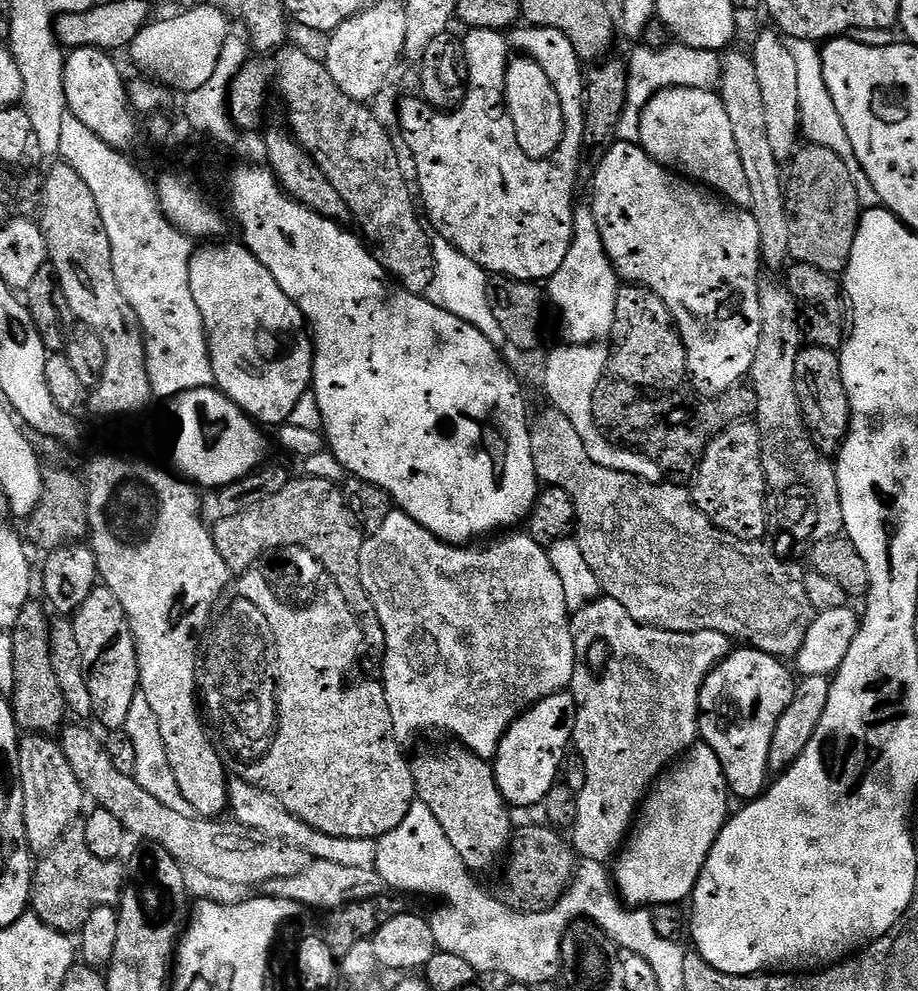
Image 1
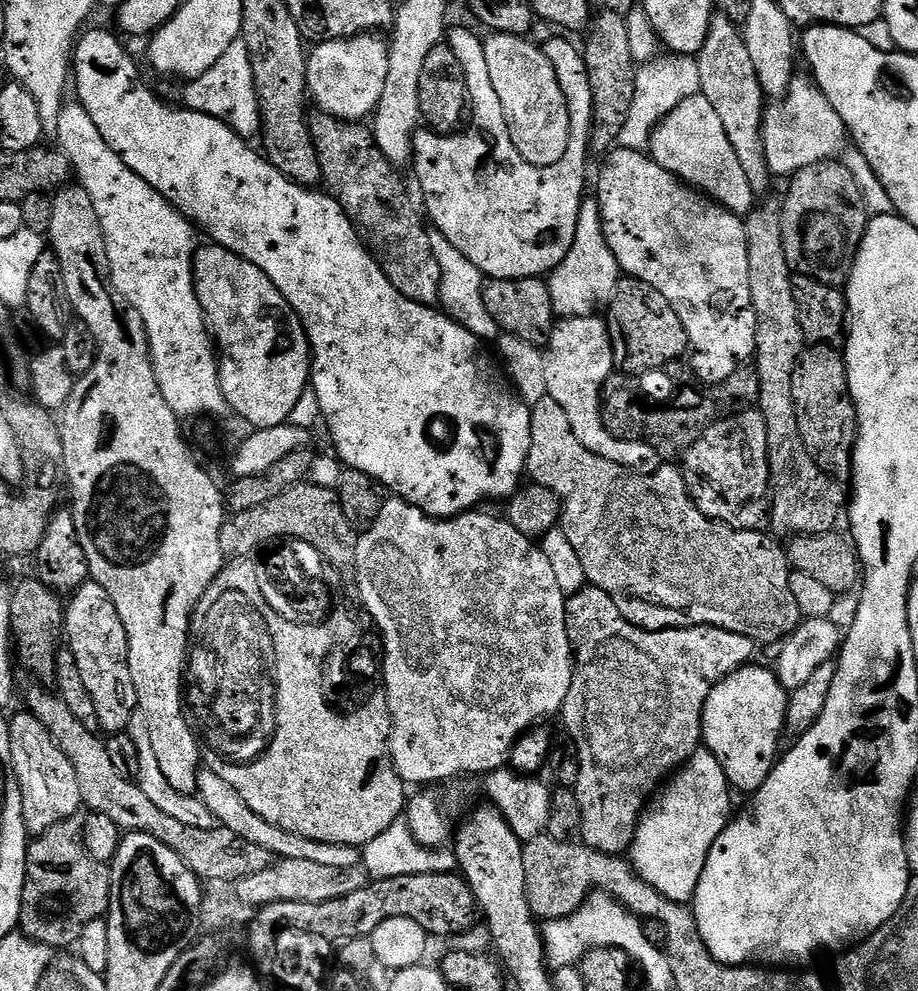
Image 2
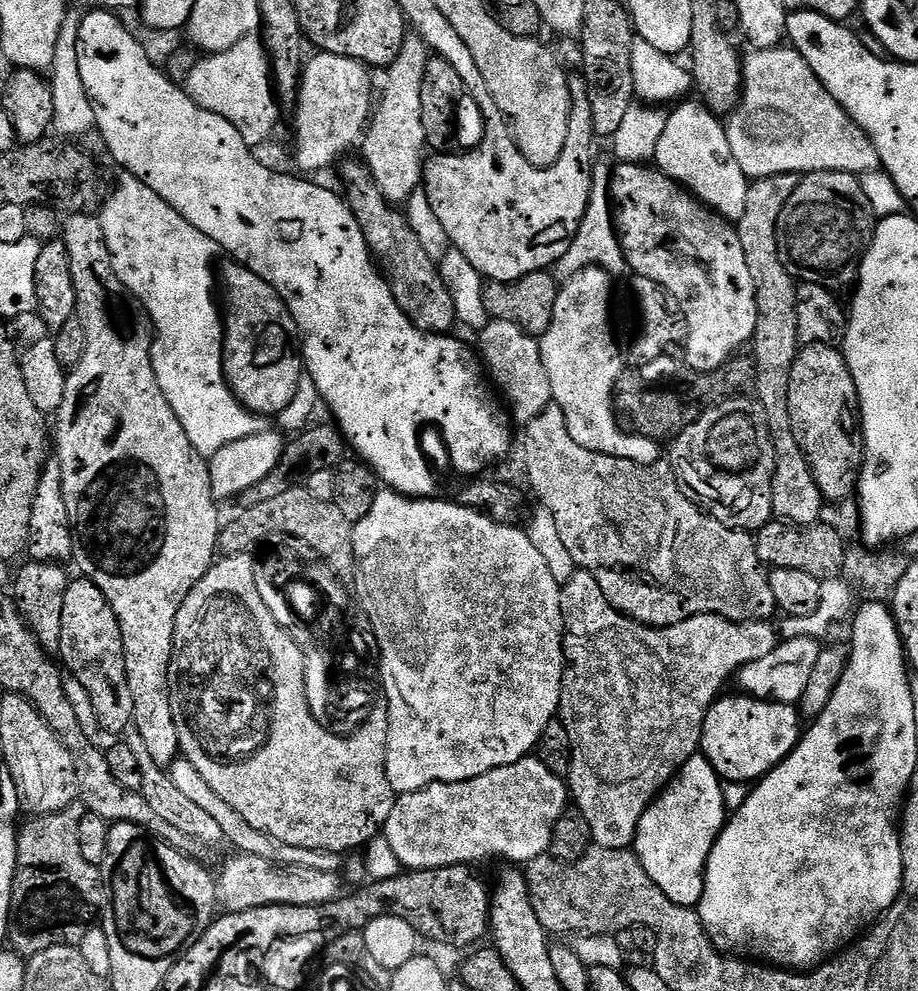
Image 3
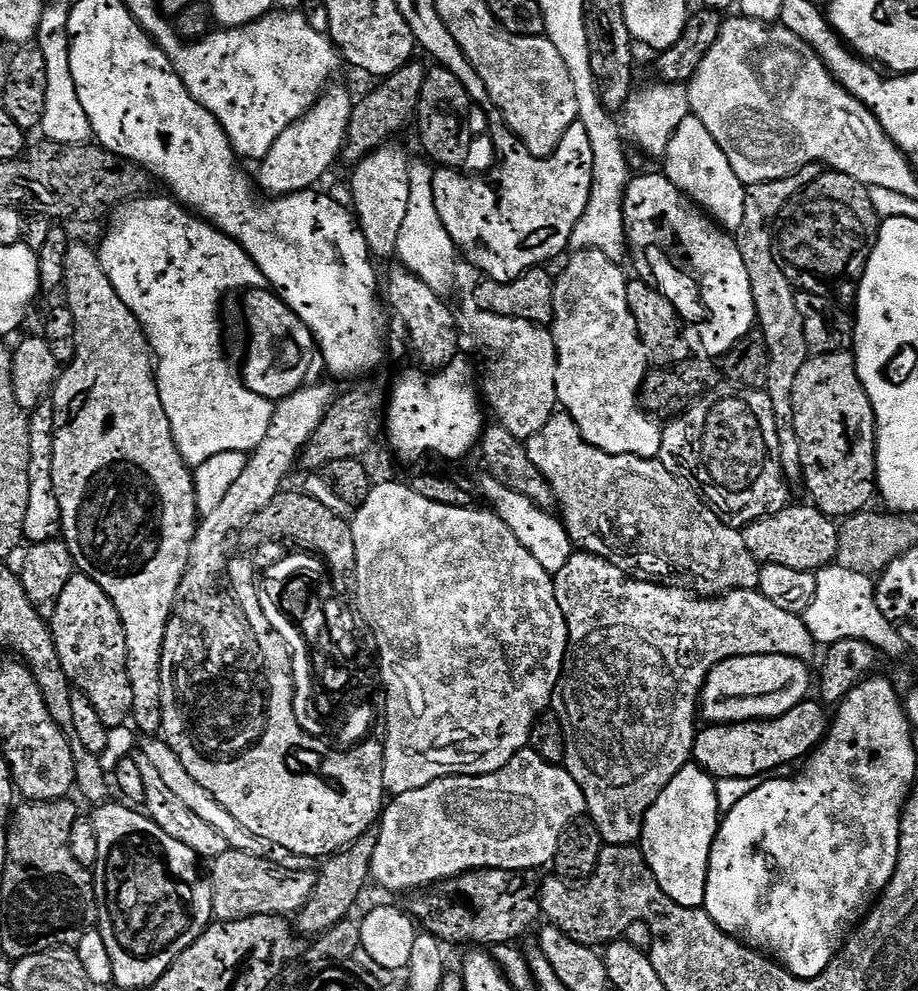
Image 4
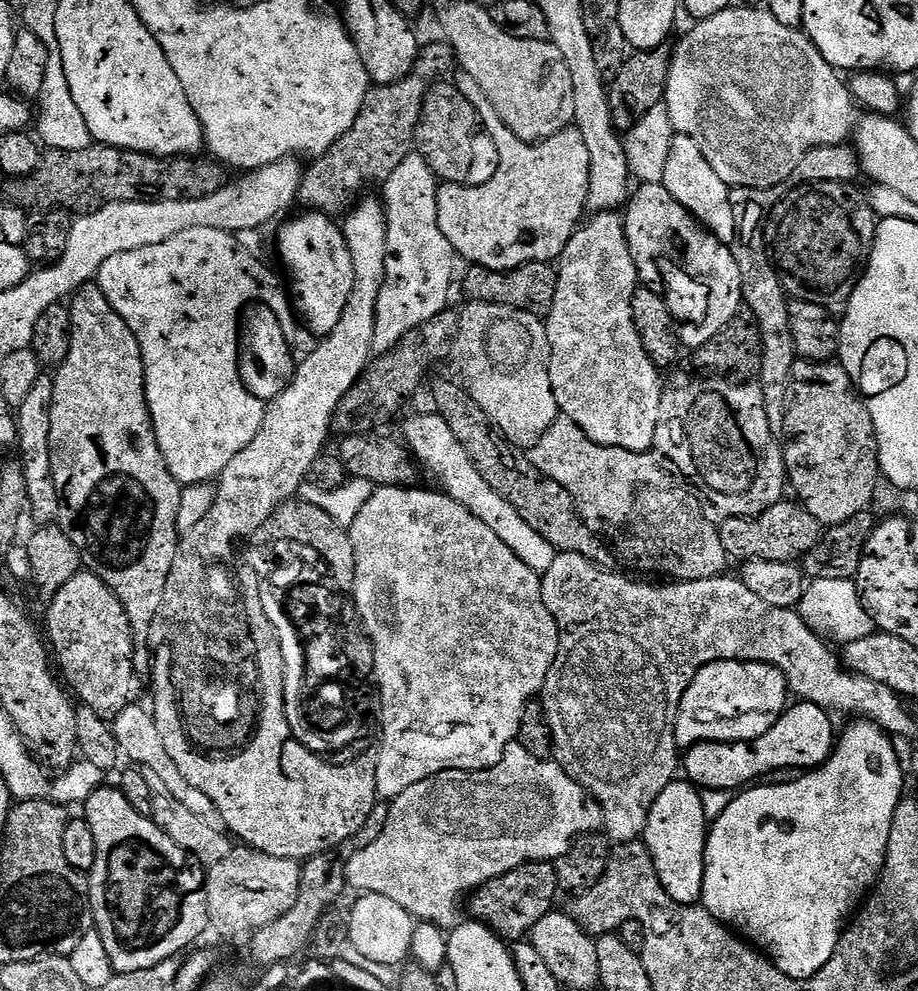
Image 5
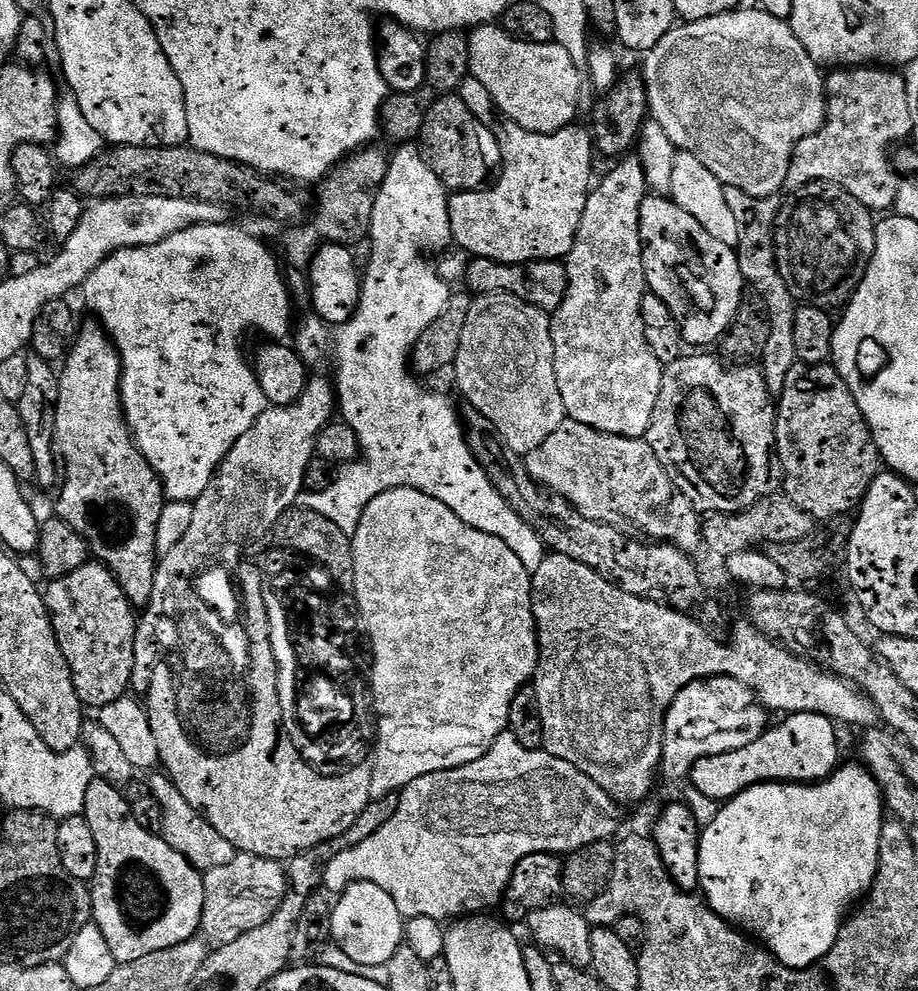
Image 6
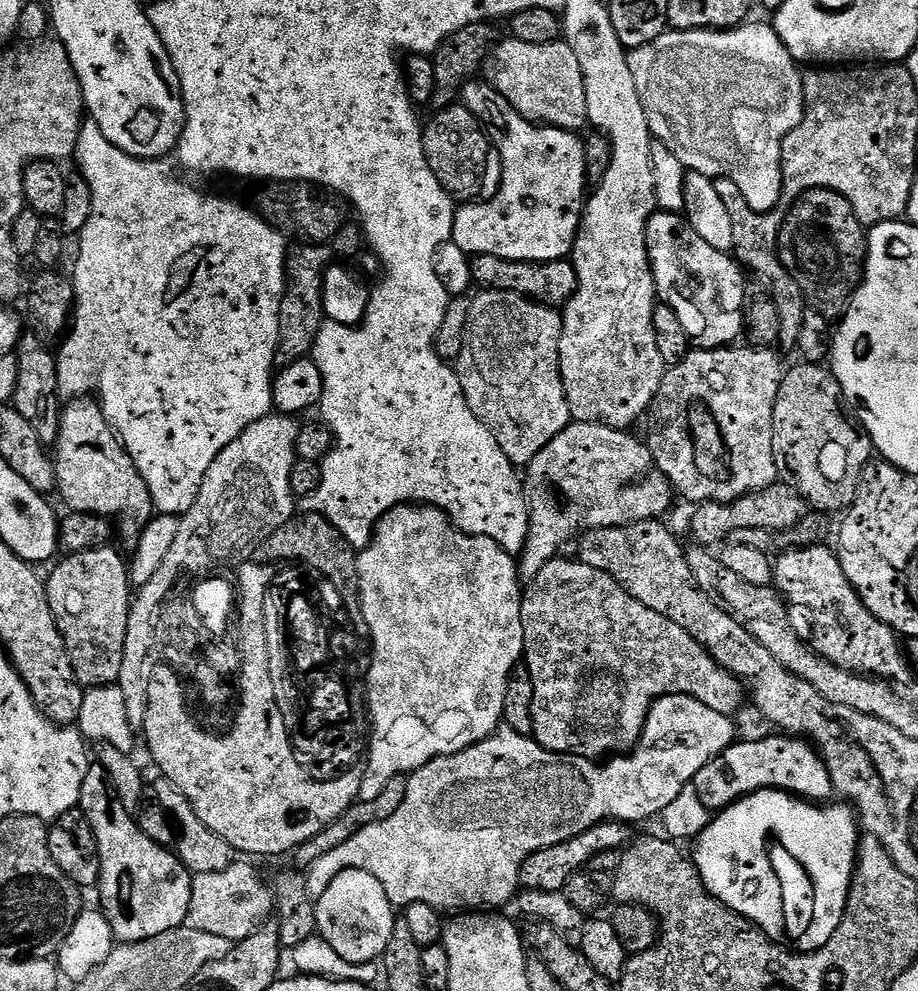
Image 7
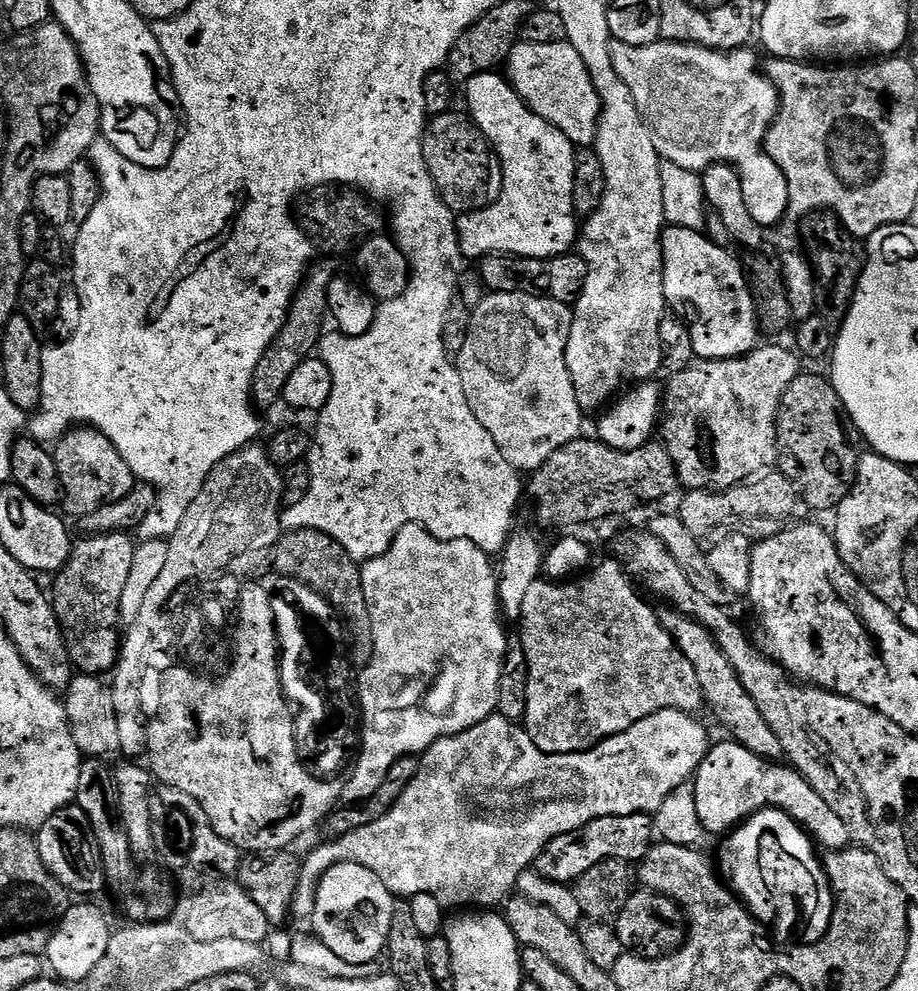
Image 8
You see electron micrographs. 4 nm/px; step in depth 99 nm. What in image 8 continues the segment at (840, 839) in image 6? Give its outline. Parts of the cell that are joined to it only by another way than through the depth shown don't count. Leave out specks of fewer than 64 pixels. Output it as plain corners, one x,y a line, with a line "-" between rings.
764,808
732,829
720,844
718,872
729,888
740,897
749,912
765,925
776,927
775,935
792,936
797,932
803,943
815,945
832,924
834,893
822,860
816,857
817,845
800,824
777,808

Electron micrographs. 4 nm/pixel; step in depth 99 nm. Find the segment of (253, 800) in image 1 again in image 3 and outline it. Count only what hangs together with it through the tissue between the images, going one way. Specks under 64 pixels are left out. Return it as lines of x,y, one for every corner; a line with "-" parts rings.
177,758
172,764
170,775
174,786
178,786
178,791
183,796
191,798
201,810
208,811
217,820
218,826
222,826
224,840
227,843
232,843
236,847
237,853
266,858
271,864
306,866
309,870
330,870
339,873
343,869
346,860
339,852
323,852
322,850
306,850
302,846
286,846
286,842
278,842
278,838
270,838
266,834
262,834
262,830
254,830
254,826
250,826
250,822
246,822
246,818
242,818
242,814
238,814
238,810
226,806
226,802
222,802
222,798
218,798
218,794
214,794
214,790
210,790
210,785
203,780
202,774
198,774
198,770
194,770
194,766
190,766
188,760

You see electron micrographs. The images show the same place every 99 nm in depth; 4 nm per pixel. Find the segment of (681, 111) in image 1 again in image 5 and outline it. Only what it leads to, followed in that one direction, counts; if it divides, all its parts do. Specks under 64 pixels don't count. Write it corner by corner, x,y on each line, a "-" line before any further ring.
676,134
670,146
670,156
666,163
663,186
690,215
703,224
723,244
731,245
736,241
736,211
730,202
730,186
718,178
714,166
706,162
706,154
694,142
694,138

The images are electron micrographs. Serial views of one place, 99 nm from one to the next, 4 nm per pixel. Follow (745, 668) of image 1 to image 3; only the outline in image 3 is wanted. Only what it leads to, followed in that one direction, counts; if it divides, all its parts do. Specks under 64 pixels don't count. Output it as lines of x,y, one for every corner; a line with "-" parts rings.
724,694
710,706
702,726
700,752
714,766
721,781
756,782
794,751
802,735
802,717
796,704
758,700
747,694

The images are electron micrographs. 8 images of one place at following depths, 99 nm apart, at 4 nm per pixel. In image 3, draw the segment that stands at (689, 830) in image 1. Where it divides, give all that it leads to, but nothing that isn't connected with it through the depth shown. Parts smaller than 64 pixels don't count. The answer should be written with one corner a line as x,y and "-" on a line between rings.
702,754
690,757
667,788
648,805
638,822
634,851
646,874
678,906
696,908
704,893
704,871
712,847
726,823
723,783
720,775

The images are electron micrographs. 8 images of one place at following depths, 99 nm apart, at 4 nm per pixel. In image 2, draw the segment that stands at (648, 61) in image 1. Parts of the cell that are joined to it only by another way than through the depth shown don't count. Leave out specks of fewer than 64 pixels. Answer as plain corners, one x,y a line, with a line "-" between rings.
662,54
649,62
641,63
636,71
633,105
625,125
622,126
617,145
636,152
647,151
652,142
653,130
664,120
666,114
687,98
700,93
701,70
695,57

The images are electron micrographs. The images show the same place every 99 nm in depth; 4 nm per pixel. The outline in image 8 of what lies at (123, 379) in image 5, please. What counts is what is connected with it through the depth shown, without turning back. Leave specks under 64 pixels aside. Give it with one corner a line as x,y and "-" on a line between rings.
77,426
71,432
61,436
54,444
54,455
56,458
56,469
60,475
60,486
62,489
63,507
68,507
68,512
73,518
79,518
98,510
100,504
109,504
115,500
121,500
128,495
134,487
134,477
130,466
118,454
118,450
108,441
102,433
87,426

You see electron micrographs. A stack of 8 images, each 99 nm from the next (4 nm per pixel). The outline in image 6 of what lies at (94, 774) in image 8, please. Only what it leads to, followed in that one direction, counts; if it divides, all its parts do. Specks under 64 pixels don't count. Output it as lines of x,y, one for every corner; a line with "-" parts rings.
93,779
90,790
86,790
82,813
86,822
90,822
94,842
98,842
98,870
95,880
90,884
92,920
106,937
106,943
110,945
117,965
138,962
138,958
146,958
146,954
170,950
170,946
178,946
193,939
200,932
204,909
204,873
186,862
186,858
182,858
182,854
178,854
174,846
165,842
163,835
143,828
136,821
124,795
121,789
110,786
104,780

